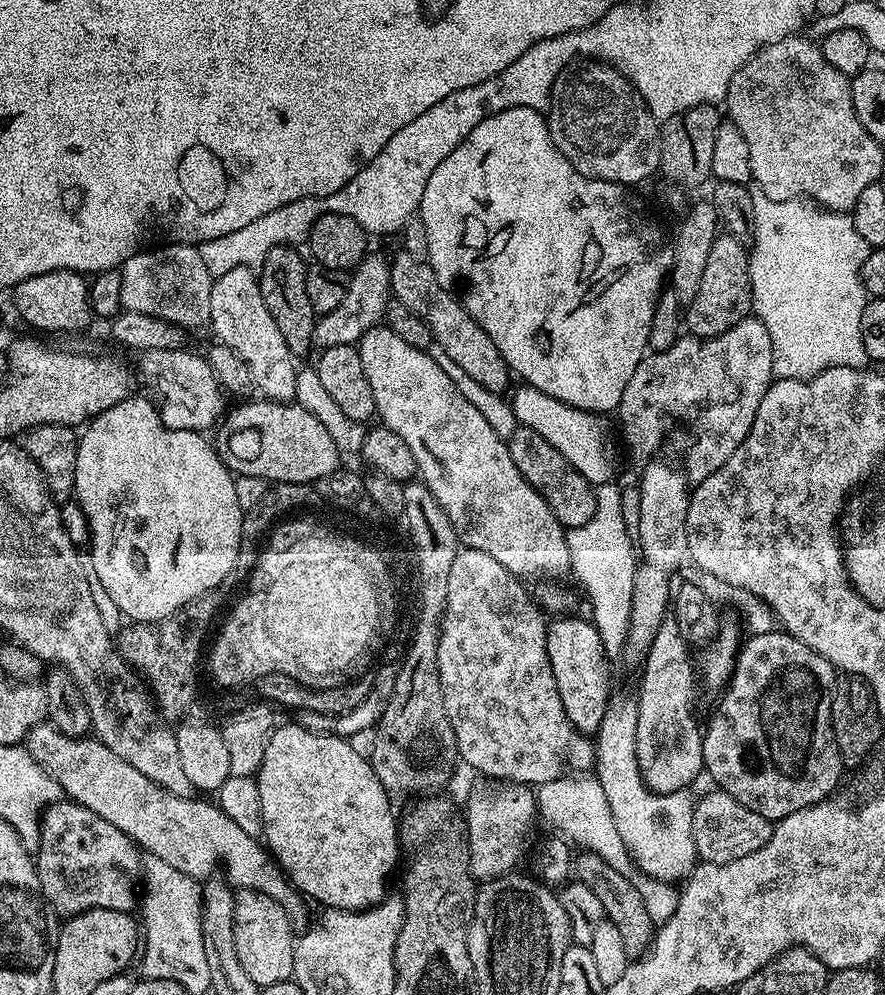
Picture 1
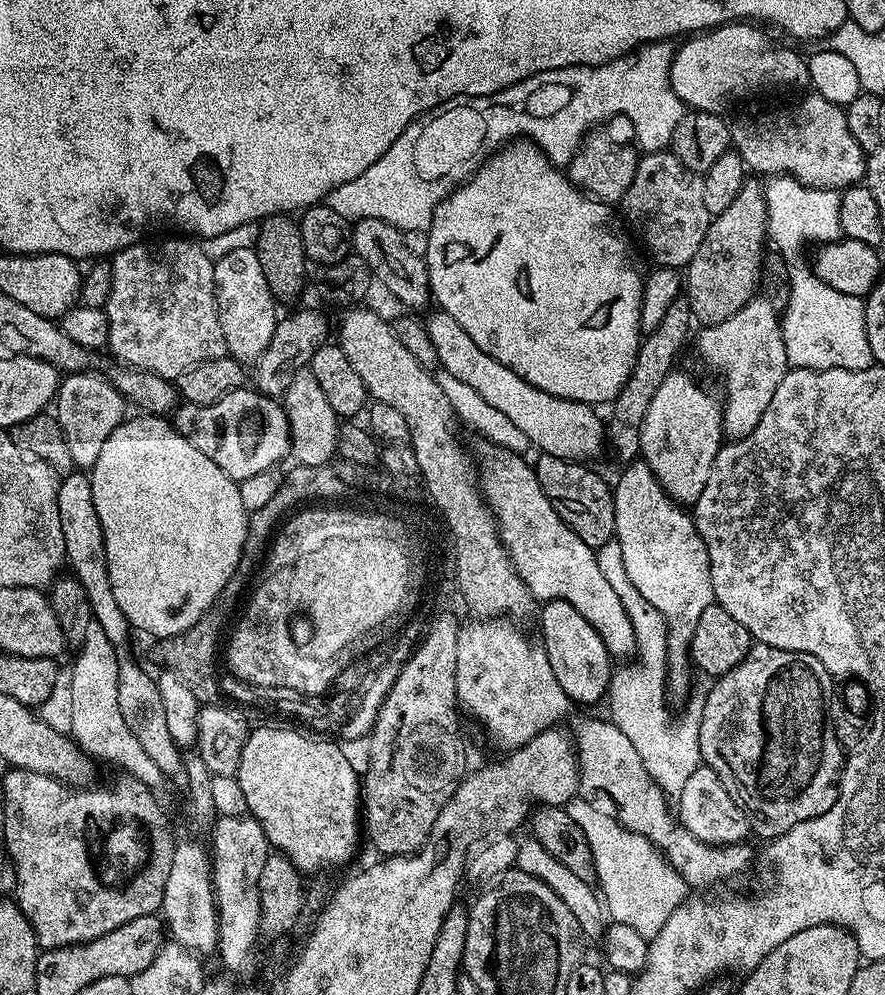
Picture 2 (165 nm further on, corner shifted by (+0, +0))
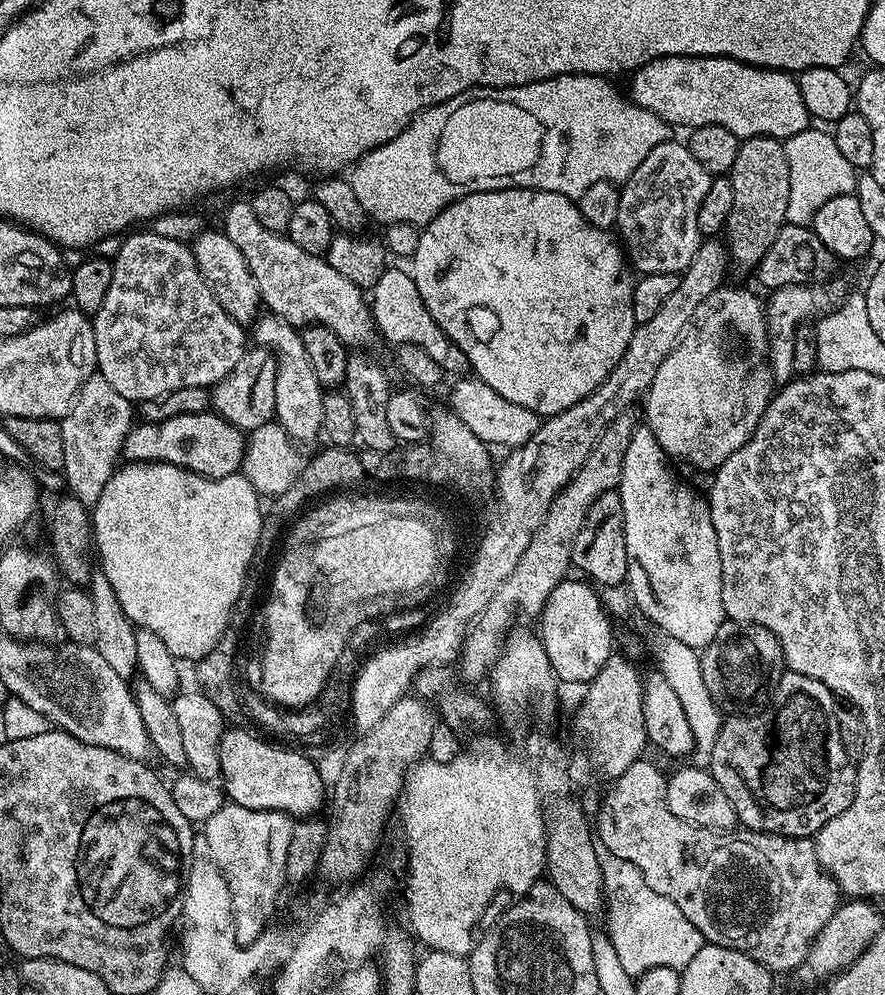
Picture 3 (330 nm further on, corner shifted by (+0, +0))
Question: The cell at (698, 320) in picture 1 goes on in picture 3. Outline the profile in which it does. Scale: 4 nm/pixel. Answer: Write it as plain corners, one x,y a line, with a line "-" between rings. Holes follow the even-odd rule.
755,136
749,140
743,141
741,143
740,149
738,150
738,158
734,158
734,166
730,173
730,179
732,182
732,189
734,190
734,206
730,210
730,218
728,219
726,225
726,247
728,250
728,255
730,257
731,263
736,264
740,268
749,268
749,270
755,269
760,263
760,259
768,253
768,248
774,246
774,238
778,238
778,234
784,229
786,214
786,206
790,202
790,162
786,162
786,150
784,149
783,143
779,140
775,140
773,136

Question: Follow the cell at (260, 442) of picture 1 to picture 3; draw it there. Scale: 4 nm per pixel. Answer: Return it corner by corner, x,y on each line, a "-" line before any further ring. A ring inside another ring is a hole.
209,410
198,414
178,414
178,418
166,418
157,424
137,423
126,434
122,456
128,462
149,460
150,462
173,464
199,476
217,480
218,478
235,476
241,471
245,443
245,433
241,432
239,428
235,428
230,422
226,422
226,418
219,416
215,410

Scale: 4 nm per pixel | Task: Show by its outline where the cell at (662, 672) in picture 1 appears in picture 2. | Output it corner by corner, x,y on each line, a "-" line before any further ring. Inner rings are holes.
637,458
631,464
623,465
620,477
612,488
614,502
614,526
617,544
622,546
622,563
626,566
626,578
634,582
638,594
650,602
658,614
662,614
668,626
668,658
666,661
666,688
669,693
682,695
688,688
688,668
690,669
690,645
692,635
698,626
698,618
702,618
702,610
714,602
712,583
710,582
710,554
706,550
706,542
702,542
702,534
698,534
696,522
691,511
677,504
658,482
658,478
650,470
644,459

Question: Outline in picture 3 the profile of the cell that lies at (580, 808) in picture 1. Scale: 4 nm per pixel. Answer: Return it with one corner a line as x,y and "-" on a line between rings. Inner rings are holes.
603,847
598,851
598,862
602,866
604,902
608,916
606,934
626,974
635,978
658,966
684,969
690,958
694,958
694,954
698,954
706,942
694,922
690,922
690,918
686,918
686,914
682,914
682,910
678,910
670,898
662,898
658,890
652,889
634,862
626,862
626,858
618,858
618,854
610,854
610,850

